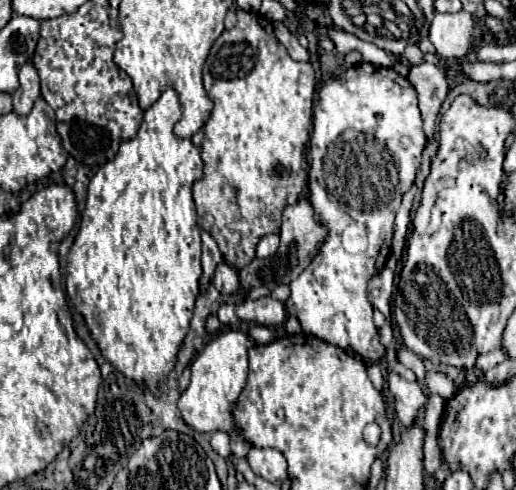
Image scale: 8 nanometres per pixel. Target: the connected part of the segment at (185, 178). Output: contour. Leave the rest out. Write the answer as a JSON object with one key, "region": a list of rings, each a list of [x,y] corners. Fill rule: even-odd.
{"region":[[[168,87],[160,99],[148,107],[144,111],[144,119],[142,125],[136,133],[136,137],[122,141],[118,147],[118,153],[112,161],[104,163],[96,175],[90,179],[90,187],[88,187],[88,201],[86,201],[86,211],[82,213],[82,221],[80,221],[80,231],[74,239],[74,245],[70,247],[68,253],[68,265],[66,265],[66,291],[72,299],[72,303],[76,305],[76,309],[84,315],[86,327],[92,333],[94,341],[98,343],[102,355],[106,361],[110,361],[112,365],[116,365],[128,379],[140,381],[146,389],[150,389],[152,393],[160,395],[160,381],[172,371],[174,361],[176,361],[176,353],[180,343],[184,341],[188,327],[190,327],[190,319],[192,319],[192,311],[194,311],[194,299],[198,297],[198,283],[202,277],[202,265],[200,265],[200,227],[198,227],[198,215],[196,215],[196,205],[192,201],[192,185],[194,181],[198,181],[204,173],[204,161],[200,157],[200,147],[194,145],[190,139],[182,139],[176,137],[174,133],[174,125],[180,121],[180,99],[176,95],[176,91],[172,87]]]}

